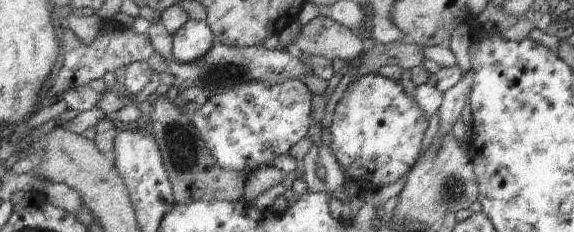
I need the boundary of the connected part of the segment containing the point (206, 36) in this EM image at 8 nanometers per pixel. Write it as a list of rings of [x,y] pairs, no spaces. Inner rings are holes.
[[[188,20],[173,35],[173,58],[182,64],[200,62],[216,42],[216,36],[205,21]]]

